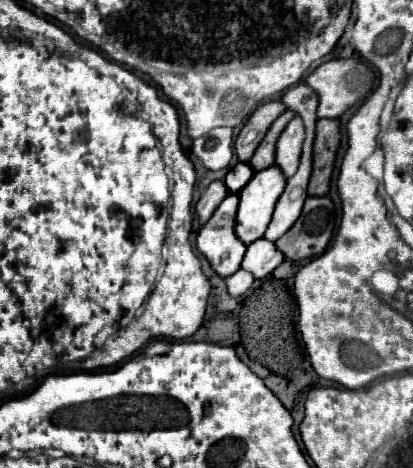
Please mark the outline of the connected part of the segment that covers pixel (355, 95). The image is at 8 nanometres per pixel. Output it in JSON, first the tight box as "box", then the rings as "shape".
{"box":[305,59,375,117],"shape":[[[331,59],[319,65],[305,83],[319,95],[319,117],[341,117],[349,107],[363,101],[375,89],[375,71],[361,59]]]}

